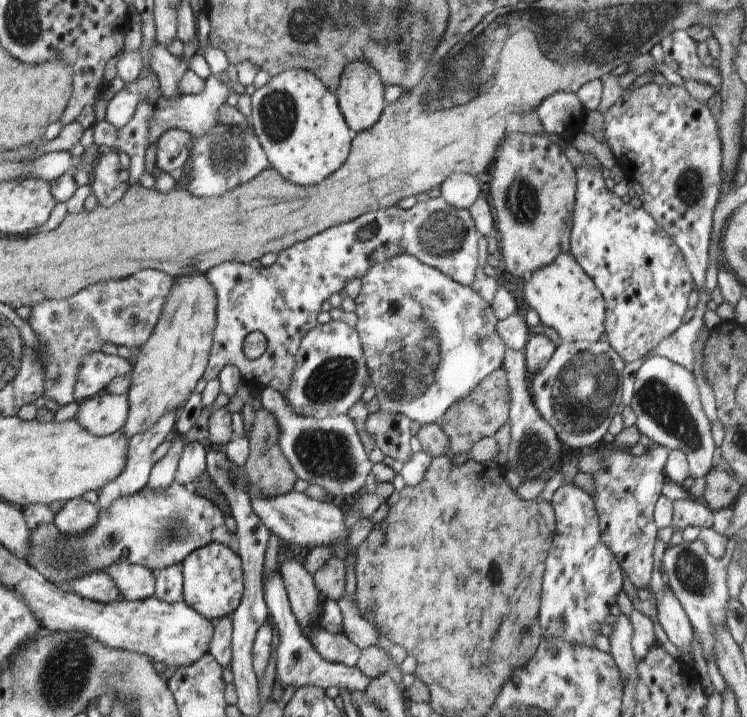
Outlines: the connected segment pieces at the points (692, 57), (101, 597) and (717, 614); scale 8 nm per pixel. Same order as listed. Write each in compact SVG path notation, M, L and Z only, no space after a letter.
M686 30L671 32L660 46L663 52L663 63L667 64L672 71L682 76L683 79L693 78L698 82L709 84L716 91L721 86L721 75L718 67L706 67L700 63L695 42Z
M106 571L87 574L69 582L70 591L99 603L113 603L122 600L121 589Z
M682 541L680 544L665 549L661 559L660 570L669 578L669 588L680 601L684 612L698 636L698 642L711 654L713 659L713 642L715 626L723 621L723 612L727 610L730 600L727 587L727 568L730 558L722 555L715 559L704 546L702 541Z

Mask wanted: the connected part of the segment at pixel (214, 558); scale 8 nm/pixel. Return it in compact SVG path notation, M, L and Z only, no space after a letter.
M212 541L206 546L192 551L184 558L183 600L209 621L227 617L239 607L243 597L243 568L241 558L229 546Z

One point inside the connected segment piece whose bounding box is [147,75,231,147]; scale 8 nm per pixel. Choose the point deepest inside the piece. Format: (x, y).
(196, 114)

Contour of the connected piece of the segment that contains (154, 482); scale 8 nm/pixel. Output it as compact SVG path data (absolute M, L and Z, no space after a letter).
M178 434L165 455L153 464L147 485L151 490L165 491L175 480L175 472L184 448L184 435Z

